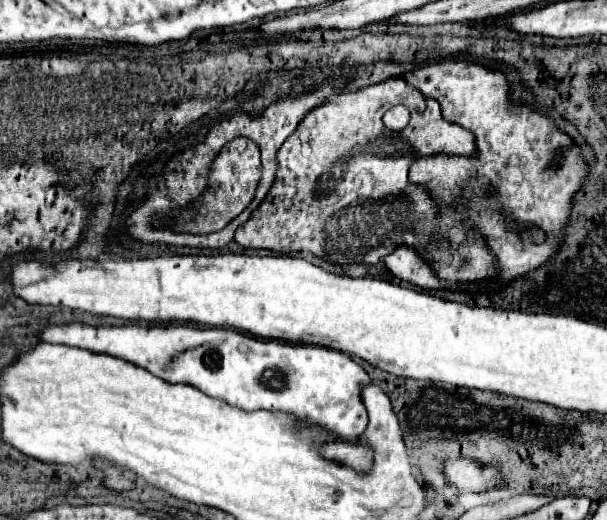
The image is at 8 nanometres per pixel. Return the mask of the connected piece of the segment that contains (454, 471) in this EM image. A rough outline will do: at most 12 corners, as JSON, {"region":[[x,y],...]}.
{"region":[[467,459],[445,463],[447,483],[483,493],[501,483],[497,469]]}

